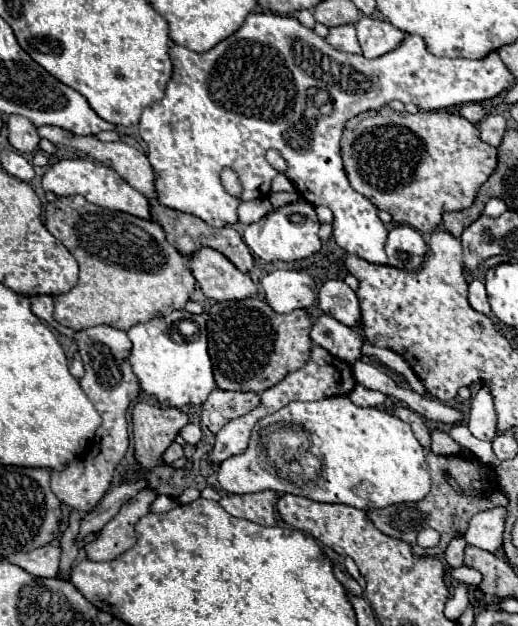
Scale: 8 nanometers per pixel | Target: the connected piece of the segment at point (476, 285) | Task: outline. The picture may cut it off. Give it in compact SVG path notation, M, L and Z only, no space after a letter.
M473 280L473 282L469 284L469 304L471 304L477 312L491 314L489 300L487 300L487 290L485 290L485 282Z

